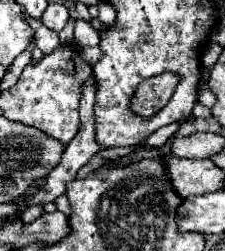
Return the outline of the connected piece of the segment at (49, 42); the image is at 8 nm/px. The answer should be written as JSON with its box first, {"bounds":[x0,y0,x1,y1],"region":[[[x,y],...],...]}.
{"bounds":[26,16,60,54],"region":[[[26,16],[26,20],[36,30],[36,48],[40,48],[42,54],[52,54],[60,46],[58,34],[56,32],[50,32],[42,22],[36,22],[36,20],[32,20],[28,16]]]}

